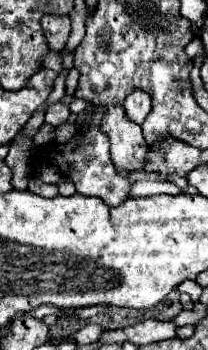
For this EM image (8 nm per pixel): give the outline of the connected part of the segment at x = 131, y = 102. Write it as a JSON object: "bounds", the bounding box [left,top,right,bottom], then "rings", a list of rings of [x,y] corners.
{"bounds":[124,90,152,124],"rings":[[[134,90],[132,94],[128,94],[128,98],[124,100],[124,108],[130,120],[142,124],[144,118],[148,116],[148,112],[152,110],[152,98],[146,90]]]}

